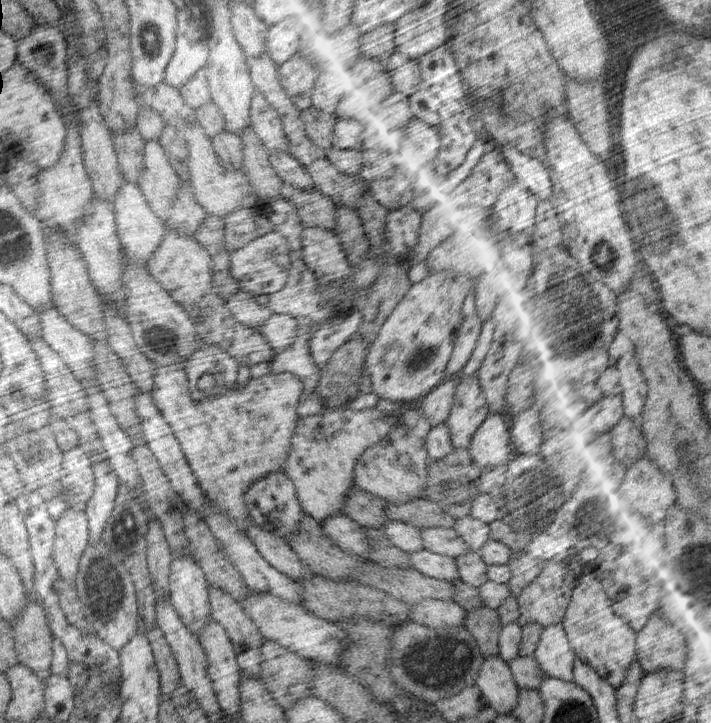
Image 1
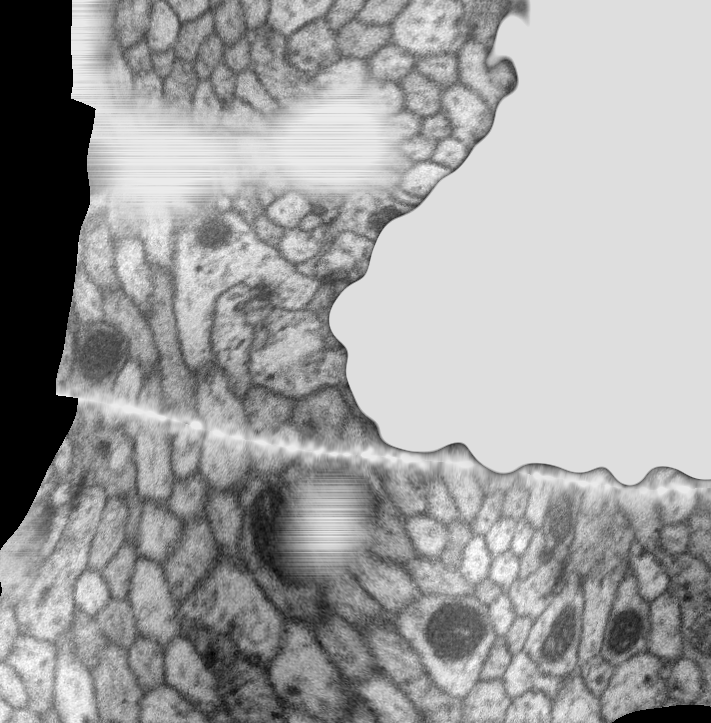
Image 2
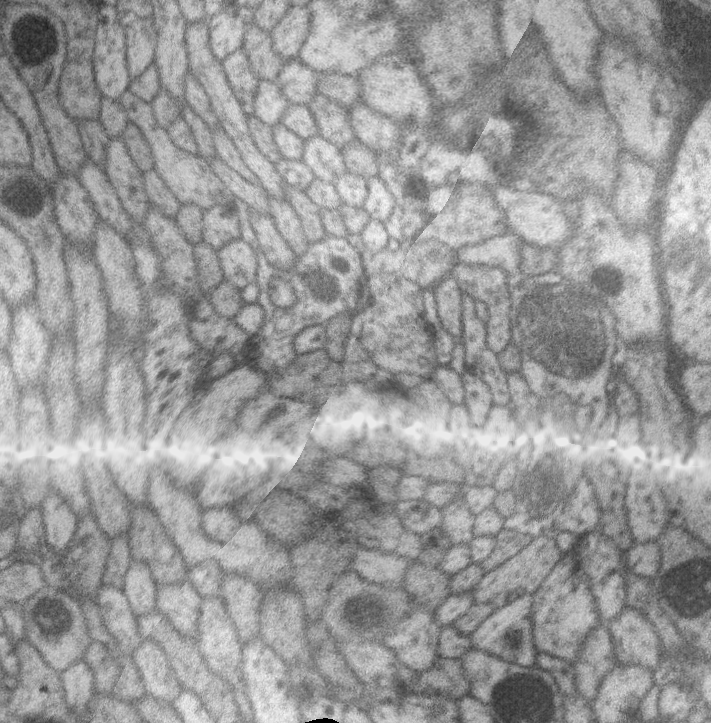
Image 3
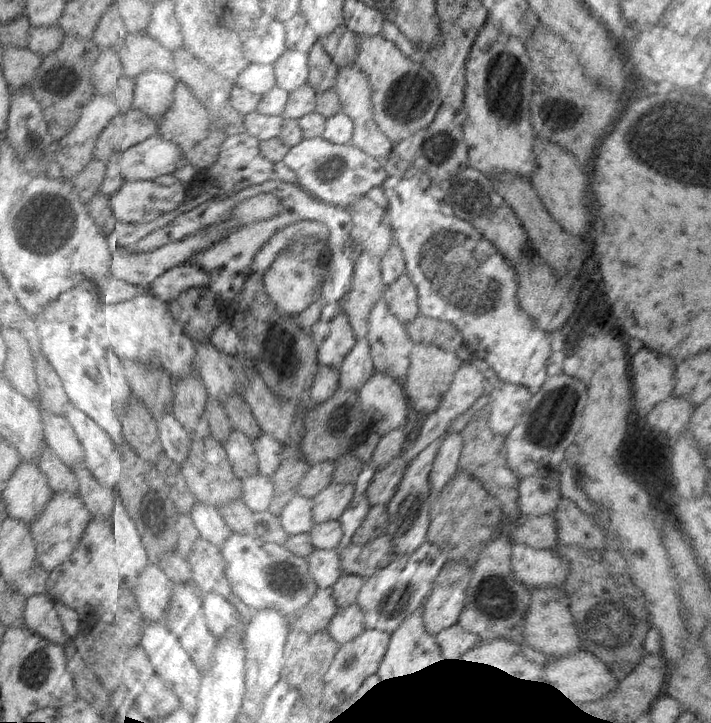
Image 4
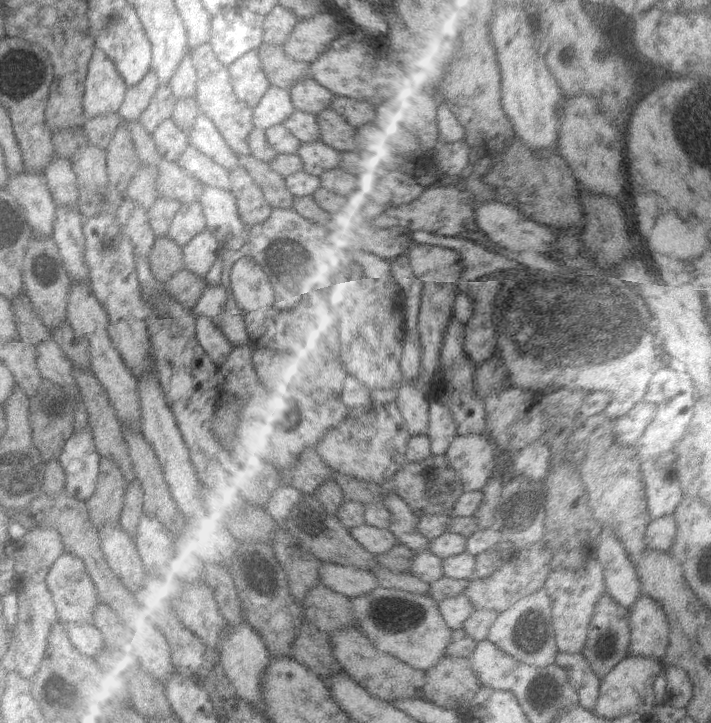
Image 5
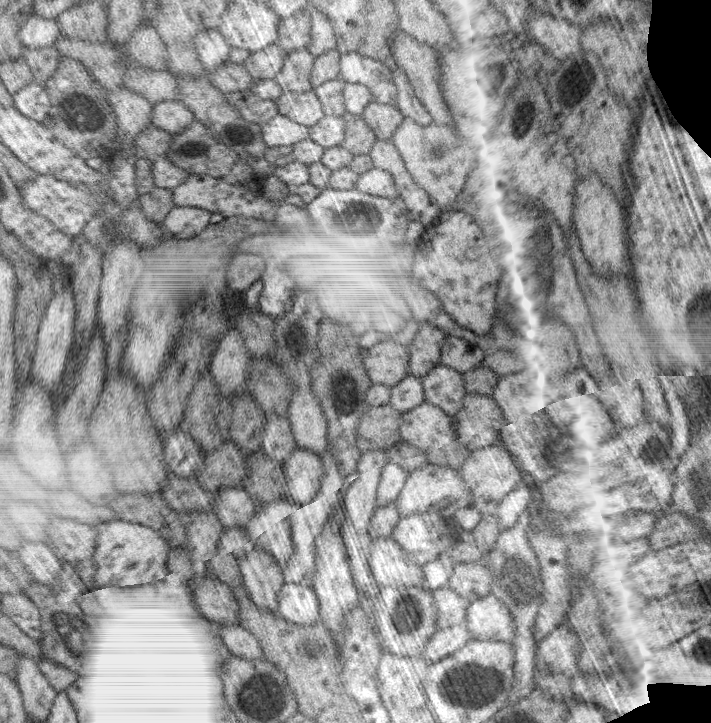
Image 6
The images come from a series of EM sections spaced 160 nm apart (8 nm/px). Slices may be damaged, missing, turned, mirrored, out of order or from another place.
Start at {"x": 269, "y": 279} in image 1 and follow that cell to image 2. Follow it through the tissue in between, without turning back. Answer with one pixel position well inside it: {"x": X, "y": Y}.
{"x": 289, "y": 208}

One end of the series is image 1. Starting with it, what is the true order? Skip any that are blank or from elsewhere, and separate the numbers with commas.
1, 3, 5, 2, 4, 6

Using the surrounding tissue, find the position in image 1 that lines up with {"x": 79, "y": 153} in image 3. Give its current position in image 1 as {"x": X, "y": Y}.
{"x": 106, "y": 139}

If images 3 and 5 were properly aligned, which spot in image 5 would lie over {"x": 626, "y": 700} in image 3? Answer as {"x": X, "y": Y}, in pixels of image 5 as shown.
{"x": 640, "y": 680}

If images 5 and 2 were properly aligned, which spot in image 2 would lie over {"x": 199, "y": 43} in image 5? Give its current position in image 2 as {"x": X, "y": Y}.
{"x": 258, "y": 8}

